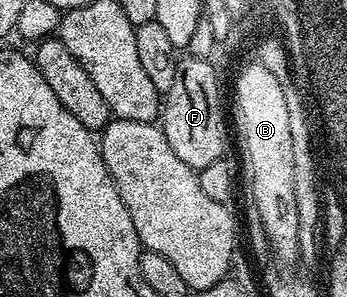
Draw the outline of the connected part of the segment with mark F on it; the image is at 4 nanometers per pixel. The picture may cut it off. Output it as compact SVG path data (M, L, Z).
M183 56L178 63L176 83L164 94L164 104L160 109L160 128L163 135L172 146L172 151L188 163L188 167L195 171L208 167L208 163L223 160L226 149L226 129L228 133L228 117L222 114L222 97L218 94L218 77L214 74L211 62L204 57Z

